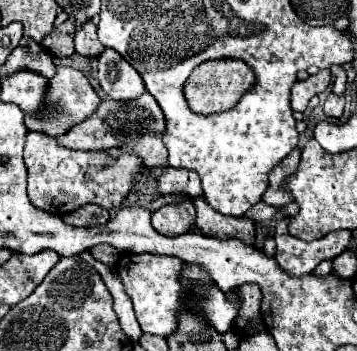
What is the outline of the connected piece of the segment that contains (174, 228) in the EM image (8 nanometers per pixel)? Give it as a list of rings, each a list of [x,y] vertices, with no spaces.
[[[186,199],[178,205],[164,205],[152,213],[152,227],[166,237],[176,237],[190,231],[194,221],[194,205],[192,199]]]

